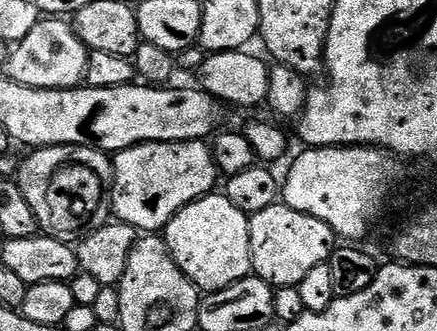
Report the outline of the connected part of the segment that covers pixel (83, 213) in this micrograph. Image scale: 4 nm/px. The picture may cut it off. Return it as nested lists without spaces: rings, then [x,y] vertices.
[[[44,145],[42,147],[32,148],[28,153],[31,154],[29,154],[24,161],[20,160],[18,162],[17,180],[21,187],[21,195],[25,195],[26,201],[29,202],[29,207],[33,209],[33,215],[37,219],[40,230],[42,230],[46,236],[57,237],[60,239],[75,239],[88,232],[92,226],[108,224],[109,218],[112,216],[111,180],[115,174],[112,158],[108,156],[108,154],[103,153],[100,149],[92,149],[90,145]]]

